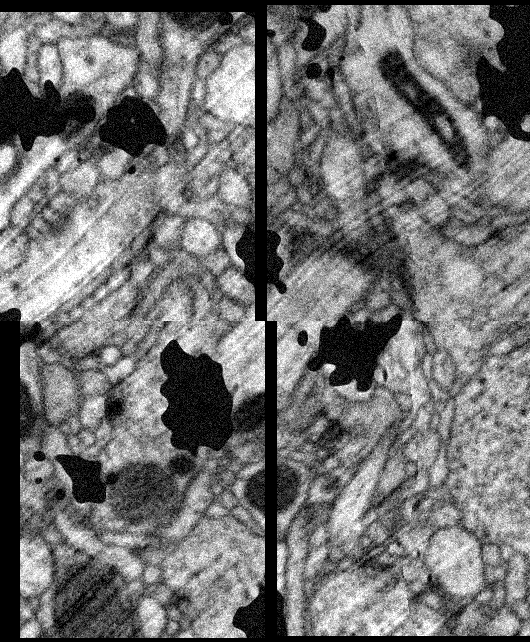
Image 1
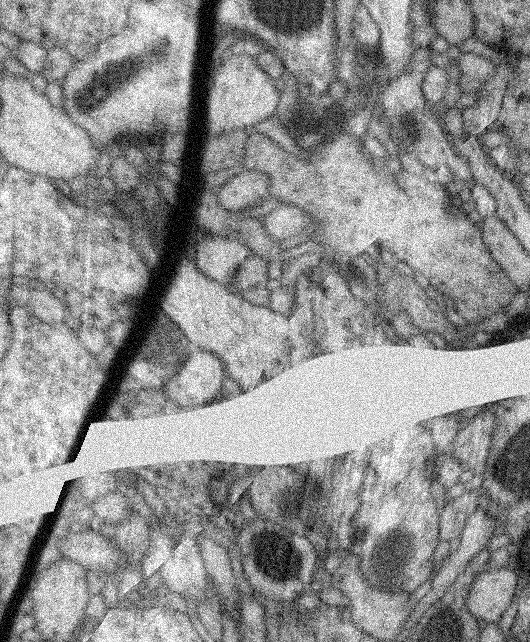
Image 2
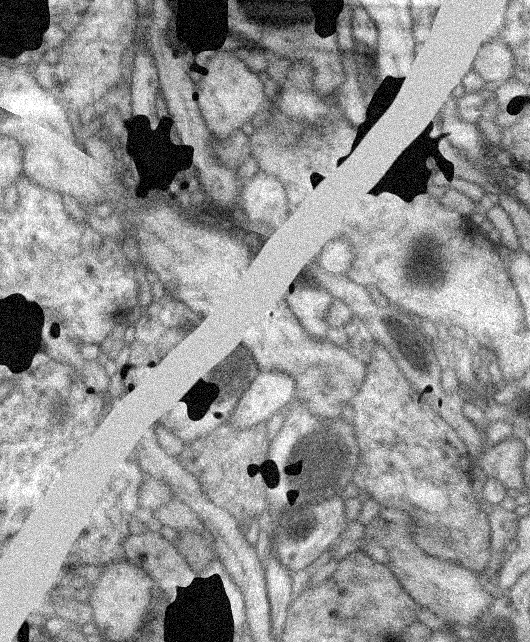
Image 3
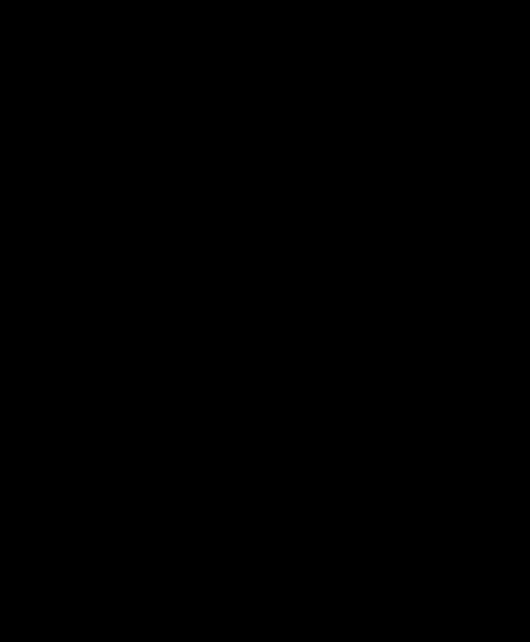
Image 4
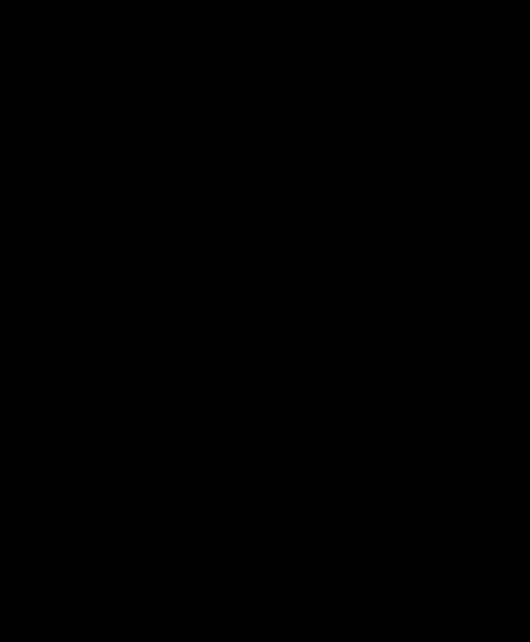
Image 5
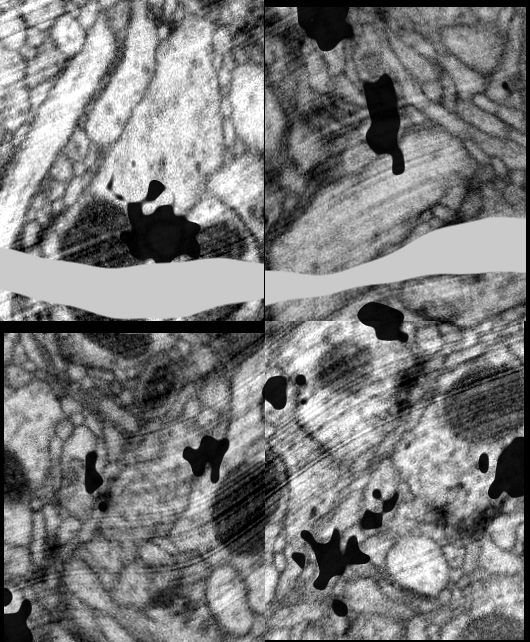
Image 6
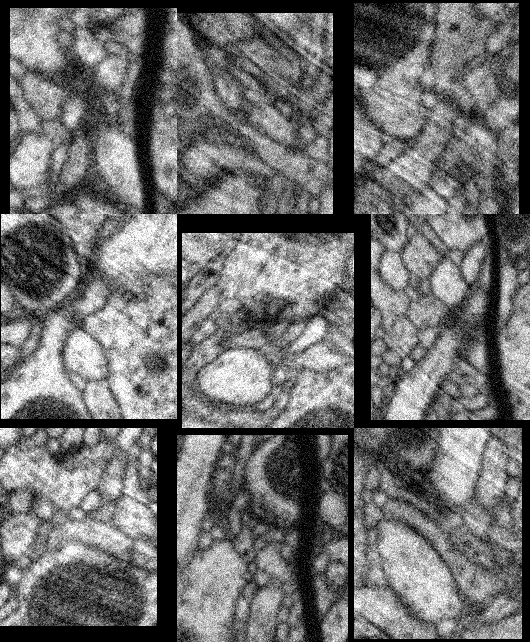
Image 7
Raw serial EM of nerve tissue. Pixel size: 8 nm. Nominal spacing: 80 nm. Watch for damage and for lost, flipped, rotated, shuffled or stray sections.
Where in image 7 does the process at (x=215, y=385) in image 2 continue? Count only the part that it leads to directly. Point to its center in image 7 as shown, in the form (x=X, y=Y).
(x=82, y=355)

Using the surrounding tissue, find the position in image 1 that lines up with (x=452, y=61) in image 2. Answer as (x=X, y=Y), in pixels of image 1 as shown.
(x=28, y=36)

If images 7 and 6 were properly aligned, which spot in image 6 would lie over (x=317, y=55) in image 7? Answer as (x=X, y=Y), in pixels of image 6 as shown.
(x=505, y=43)

